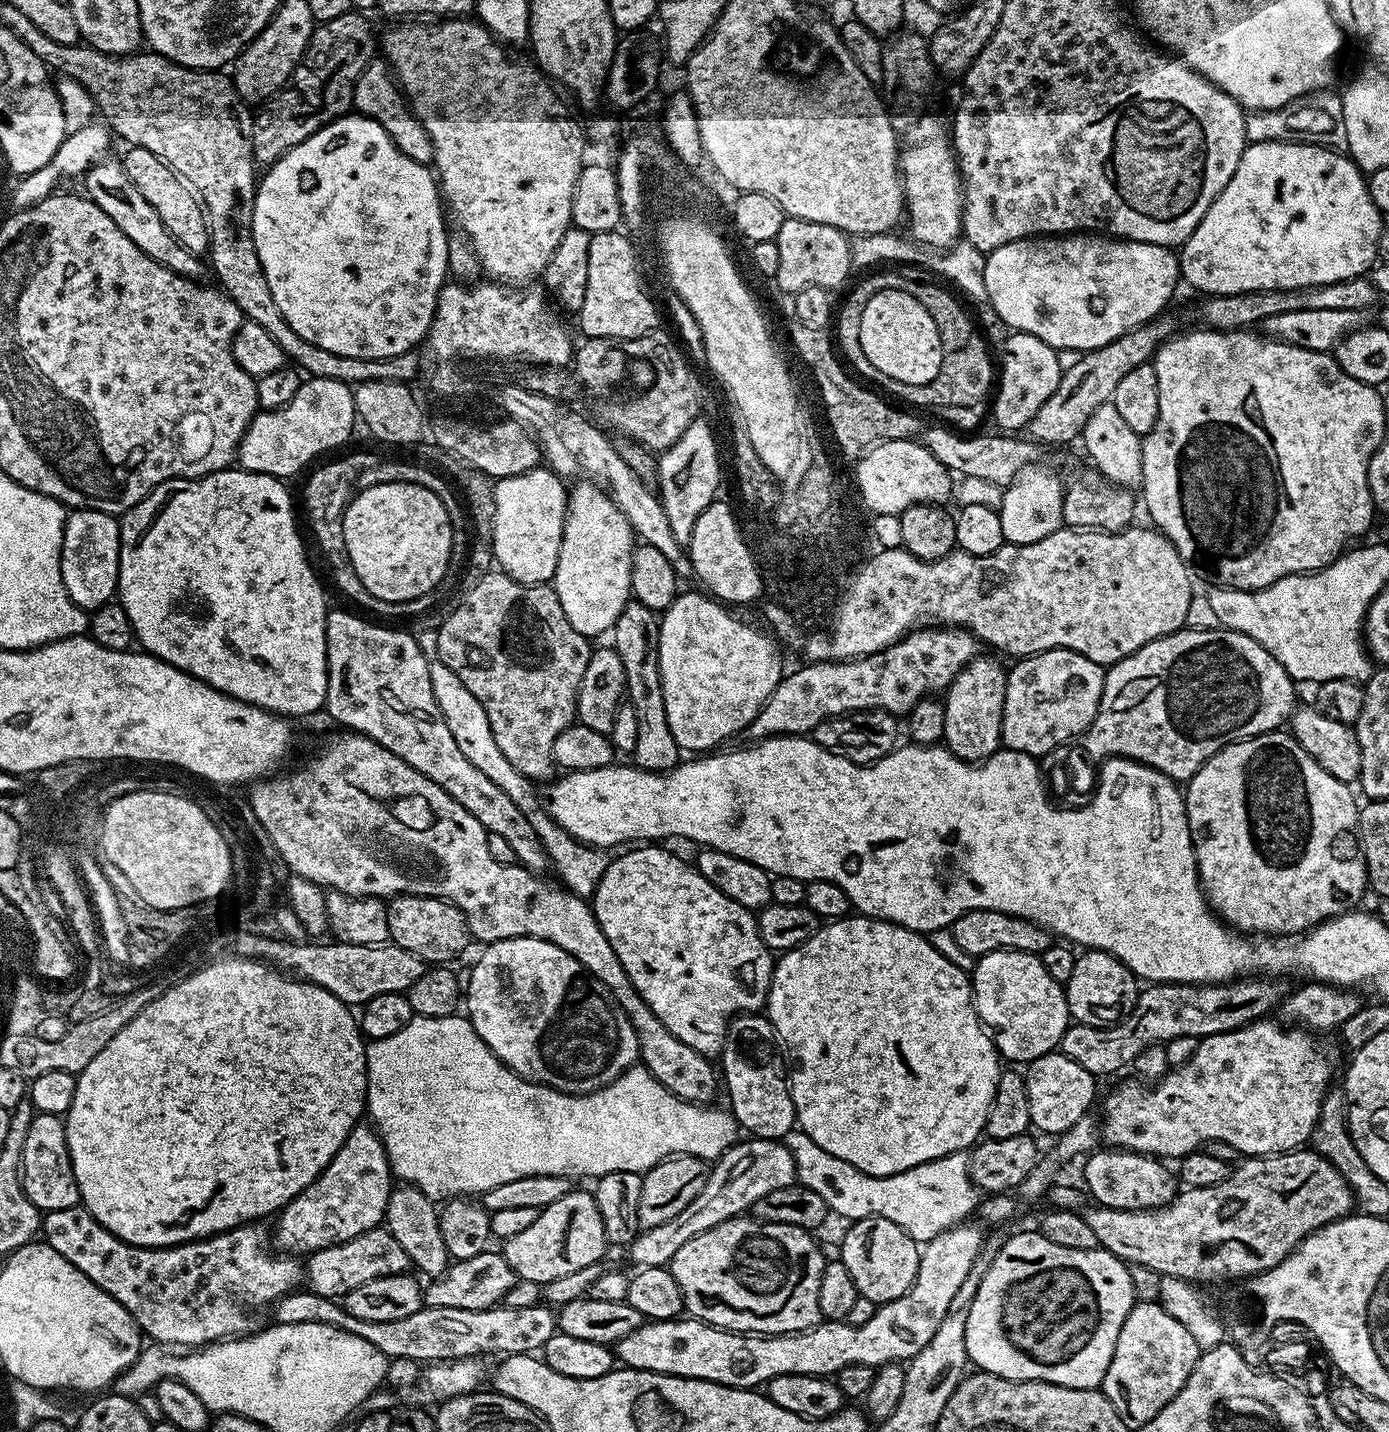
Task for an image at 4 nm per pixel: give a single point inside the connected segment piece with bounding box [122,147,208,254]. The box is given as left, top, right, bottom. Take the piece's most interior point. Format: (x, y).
(182, 213)

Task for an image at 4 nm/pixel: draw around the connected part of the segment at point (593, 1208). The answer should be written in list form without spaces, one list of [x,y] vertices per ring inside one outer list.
[[[570,1190],[558,1202],[539,1209],[526,1230],[503,1241],[502,1254],[506,1262],[516,1271],[517,1277],[541,1286],[547,1286],[563,1276],[574,1274],[591,1264],[603,1261],[604,1251],[609,1251],[608,1235],[604,1232],[602,1214],[591,1191]]]

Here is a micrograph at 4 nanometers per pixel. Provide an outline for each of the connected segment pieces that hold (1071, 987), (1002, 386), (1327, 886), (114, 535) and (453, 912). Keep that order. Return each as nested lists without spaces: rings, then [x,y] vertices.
[[[1088,950],[1077,955],[1076,965],[1068,979],[1066,991],[1068,1015],[1075,1023],[1111,1026],[1132,1013],[1142,988],[1137,976],[1121,960],[1111,956],[1109,952]]]
[[[1013,331],[1012,337],[1004,344],[1004,365],[998,368],[998,387],[994,392],[994,403],[991,405],[991,415],[996,415],[996,420],[1001,424],[1001,429],[1016,430],[1012,428],[1027,429],[1038,412],[1048,398],[1055,392],[1055,388],[1059,384],[1062,373],[1062,365],[1058,357],[1057,349],[1052,348],[1046,342],[1042,342],[1042,338],[1038,338],[1034,334],[1026,334],[1025,332]]]
[[[1284,730],[1267,732],[1228,744],[1218,750],[1218,754],[1210,757],[1200,767],[1198,774],[1194,774],[1192,779],[1187,781],[1183,794],[1196,855],[1196,869],[1200,875],[1200,887],[1203,888],[1204,898],[1213,913],[1233,929],[1243,930],[1245,933],[1269,932],[1272,938],[1284,938],[1289,934],[1303,934],[1313,926],[1343,913],[1349,906],[1359,905],[1356,903],[1359,902],[1360,895],[1368,888],[1368,867],[1364,865],[1364,855],[1360,853],[1360,808],[1358,803],[1356,804],[1357,797],[1354,792],[1352,797],[1351,791],[1353,792],[1353,789],[1349,785],[1322,770],[1322,766],[1318,766],[1318,762],[1314,762],[1314,758],[1310,758],[1310,754],[1302,750],[1295,736]]]
[[[89,508],[69,511],[62,534],[60,569],[62,582],[78,607],[91,610],[109,603],[120,583],[120,520]]]
[[[399,895],[387,905],[388,934],[393,945],[402,947],[425,962],[452,962],[456,955],[470,944],[468,923],[447,899],[438,896]]]

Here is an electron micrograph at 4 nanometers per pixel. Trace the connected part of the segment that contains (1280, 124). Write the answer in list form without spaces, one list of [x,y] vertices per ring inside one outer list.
[[[1339,91],[1311,92],[1281,108],[1265,112],[1249,111],[1244,118],[1248,144],[1260,142],[1290,142],[1317,144],[1323,148],[1347,149],[1346,114],[1342,114],[1342,95]]]

